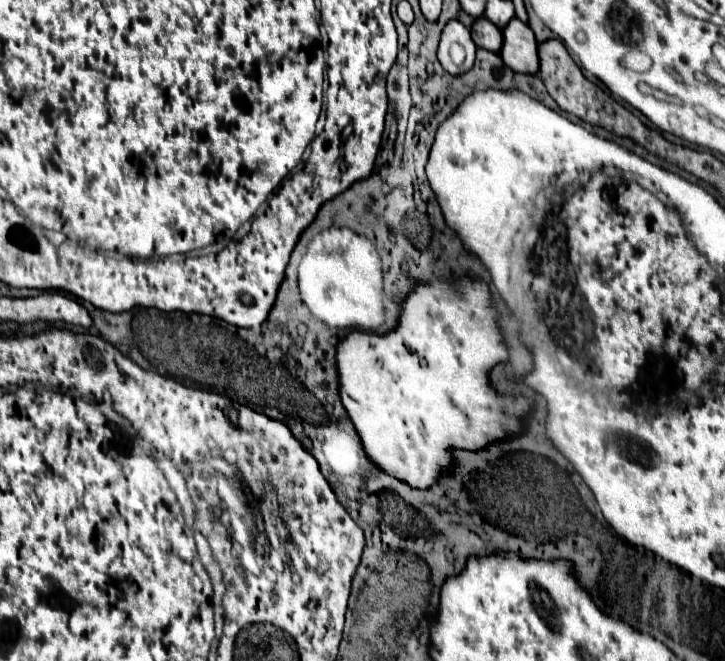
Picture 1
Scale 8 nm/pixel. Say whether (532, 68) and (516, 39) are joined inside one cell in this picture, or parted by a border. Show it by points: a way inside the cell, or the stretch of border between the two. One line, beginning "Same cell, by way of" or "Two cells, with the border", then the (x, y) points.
Same cell, by way of (525, 52)

